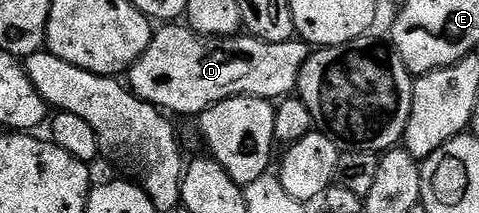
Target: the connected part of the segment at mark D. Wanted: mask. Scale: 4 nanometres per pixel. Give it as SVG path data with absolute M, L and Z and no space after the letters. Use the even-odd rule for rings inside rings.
M171 22L154 33L141 58L129 70L129 87L136 96L164 113L198 117L217 102L234 96L252 96L278 102L290 97L298 89L301 66L311 57L313 48L305 40L292 38L285 42L265 42L250 34L237 36L201 36L179 22Z

